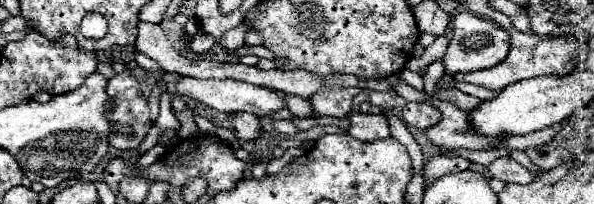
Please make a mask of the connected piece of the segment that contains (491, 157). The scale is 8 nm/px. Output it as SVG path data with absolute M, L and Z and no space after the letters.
M464 148L454 149L444 153L451 157L464 157L469 159L472 163L480 163L485 167L488 167L495 159L499 157L509 157L509 150L498 149L498 150L468 150Z

